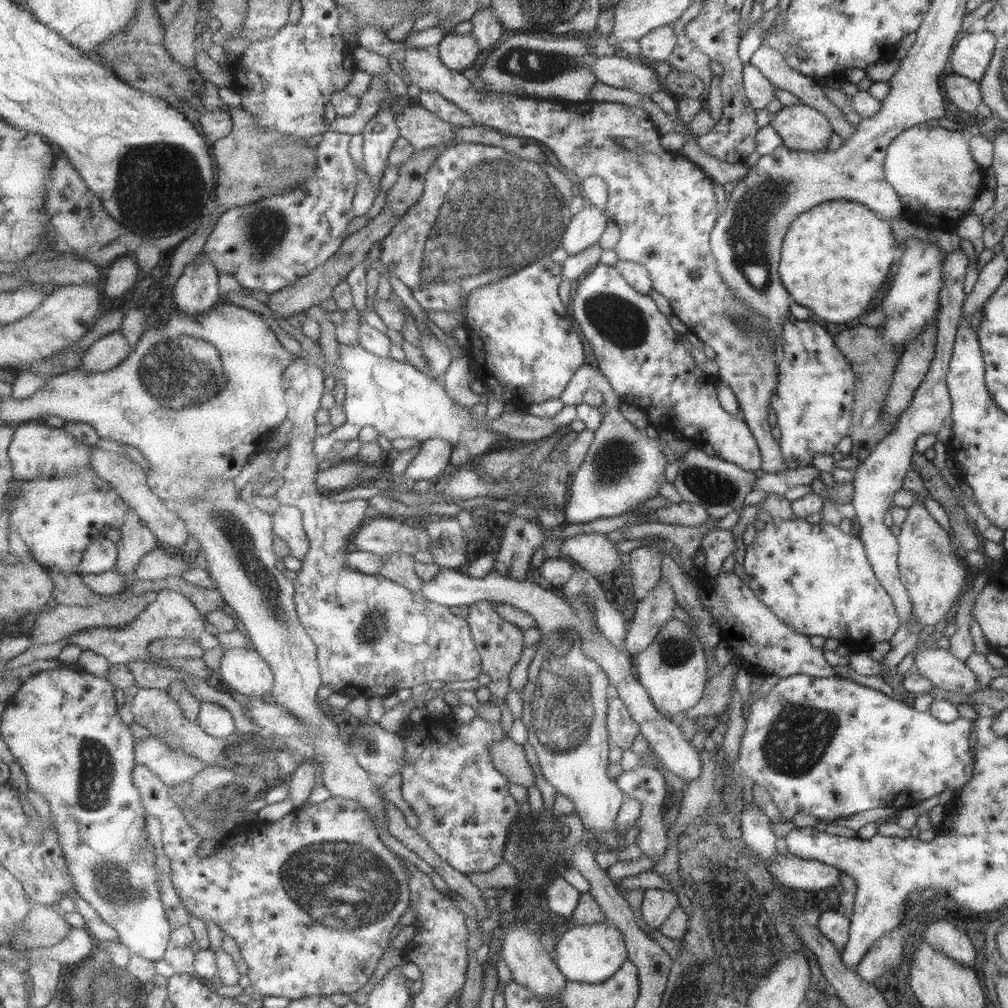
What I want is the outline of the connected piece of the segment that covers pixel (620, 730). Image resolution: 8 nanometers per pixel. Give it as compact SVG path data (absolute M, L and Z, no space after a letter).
M618 696L607 698L606 726L610 748L629 749L635 736L640 733L638 724L631 719L629 710Z

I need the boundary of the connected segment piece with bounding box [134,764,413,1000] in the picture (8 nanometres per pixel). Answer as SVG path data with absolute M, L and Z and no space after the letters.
M137 764L134 770L135 786L139 788L143 796L143 805L147 813L157 818L162 826L162 841L164 852L171 860L172 882L181 897L183 903L191 914L203 920L203 922L213 922L221 931L233 937L239 945L242 959L249 968L248 975L251 977L253 986L256 990L266 996L287 996L291 1000L299 1000L307 996L321 995L331 996L335 992L343 992L352 995L357 990L361 990L375 974L377 962L386 951L391 950L391 930L399 924L401 916L407 912L411 906L411 890L409 889L410 873L402 866L398 856L393 854L381 840L374 827L370 815L359 805L357 800L347 800L341 796L332 796L329 800L321 804L310 803L304 808L297 808L292 814L285 816L282 820L275 823L262 824L260 834L250 834L247 837L247 844L236 844L233 842L220 841L213 854L207 858L199 858L195 855L197 847L203 841L198 835L197 830L187 822L183 816L181 808L177 802L171 798L167 784L155 774L149 767Z

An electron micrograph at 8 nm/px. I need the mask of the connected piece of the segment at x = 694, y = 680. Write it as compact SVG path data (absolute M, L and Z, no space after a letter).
M675 618L661 625L651 644L632 656L637 679L651 697L651 703L663 718L677 721L685 711L693 708L704 691L707 663L699 639L689 627Z

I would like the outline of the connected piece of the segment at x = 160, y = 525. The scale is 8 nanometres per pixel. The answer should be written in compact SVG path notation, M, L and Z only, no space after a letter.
M96 446L91 452L91 459L92 469L97 472L100 478L115 487L117 492L123 497L123 500L141 515L147 526L156 534L159 542L167 543L179 549L189 542L190 532L187 528L187 522L171 511L167 507L167 503L151 490L148 484L148 474L145 474L145 470L139 464L136 464L125 455L121 456L117 452L105 452L105 450L101 450L101 448Z

